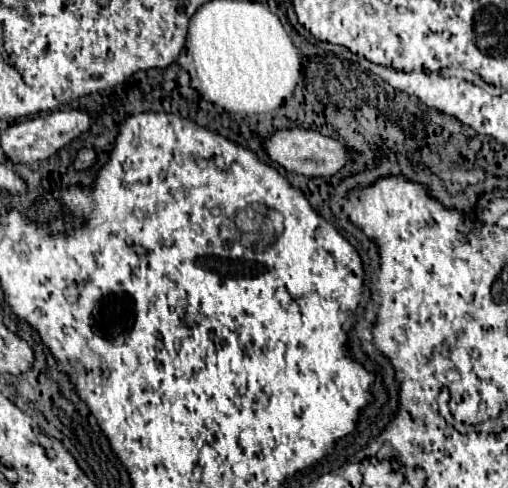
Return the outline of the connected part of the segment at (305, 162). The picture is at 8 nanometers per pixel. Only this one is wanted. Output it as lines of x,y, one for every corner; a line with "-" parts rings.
305,129
273,131
273,135
269,135
263,141
263,149
269,155
269,159
285,167
285,171
293,171
309,177
331,177
353,157
353,153
349,153
347,147
341,145
337,139
323,137
317,131
305,131

